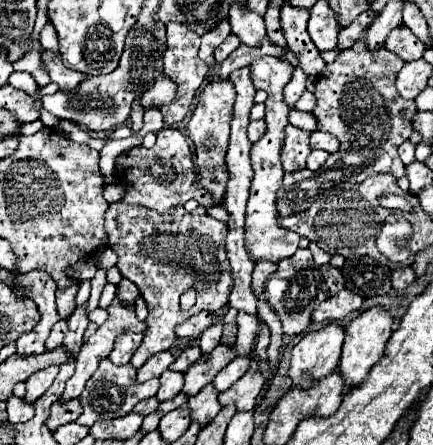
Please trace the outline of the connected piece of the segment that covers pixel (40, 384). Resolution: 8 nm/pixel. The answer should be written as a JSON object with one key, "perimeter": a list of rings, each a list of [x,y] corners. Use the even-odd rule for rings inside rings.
{"perimeter":[[[48,366],[48,370],[40,370],[40,372],[32,374],[26,380],[26,396],[24,396],[24,402],[28,402],[28,404],[36,402],[52,386],[56,374],[58,374],[58,366]]]}

